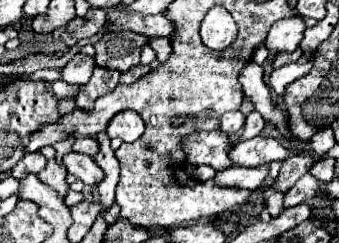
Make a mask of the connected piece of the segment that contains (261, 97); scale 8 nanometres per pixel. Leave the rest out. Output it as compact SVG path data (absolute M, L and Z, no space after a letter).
M250 62L250 64L240 72L240 76L238 76L238 78L240 78L240 84L242 84L242 90L244 90L244 94L246 94L248 98L252 98L256 110L258 110L266 120L270 120L270 122L282 132L282 136L292 138L292 136L288 134L288 130L286 130L286 112L284 112L282 108L278 108L278 106L272 104L272 100L270 100L270 90L268 90L268 86L264 84L262 74L264 74L262 66Z

